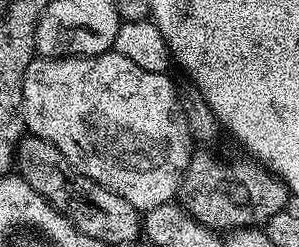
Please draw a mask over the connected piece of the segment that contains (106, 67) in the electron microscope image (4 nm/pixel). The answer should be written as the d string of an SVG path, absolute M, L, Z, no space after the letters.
M113 49L105 51L102 55L71 57L69 59L36 57L30 62L24 73L24 85L22 86L22 112L26 118L27 132L56 145L56 149L60 149L60 153L64 153L66 160L72 164L75 172L81 178L96 181L101 187L107 187L112 193L124 197L124 201L128 201L128 205L132 205L140 213L151 211L156 209L156 205L164 205L177 196L178 187L182 184L182 175L188 169L188 161L192 154L188 121L185 120L178 100L179 88L169 79L170 77L166 73L148 73L148 69L140 69L140 65L128 61L128 57L120 57L120 53L116 53Z

